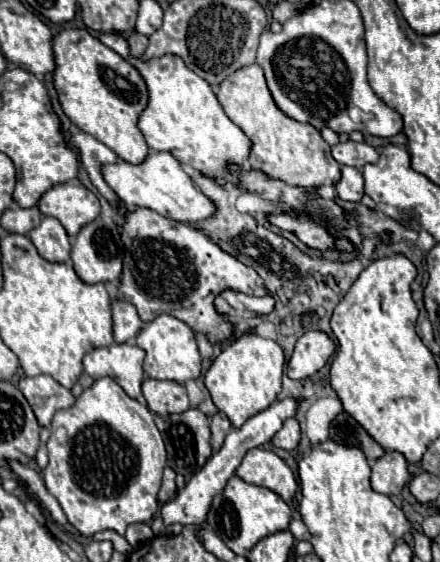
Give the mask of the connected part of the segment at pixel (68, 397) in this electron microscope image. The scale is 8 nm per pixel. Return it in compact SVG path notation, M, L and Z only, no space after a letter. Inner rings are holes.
M25 376L19 380L19 390L31 404L39 426L49 426L51 418L57 410L71 408L75 398L73 394L63 388L59 382L55 382L51 376Z

